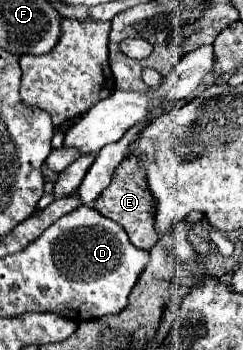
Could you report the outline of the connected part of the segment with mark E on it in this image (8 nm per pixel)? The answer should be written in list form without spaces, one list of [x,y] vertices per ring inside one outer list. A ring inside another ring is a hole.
[[[128,155],[114,171],[110,187],[96,199],[94,209],[102,213],[104,217],[110,217],[118,225],[122,225],[130,237],[130,243],[138,249],[150,249],[156,243],[156,231],[154,231],[154,199],[150,197],[148,183],[144,177],[144,171],[134,155]]]

